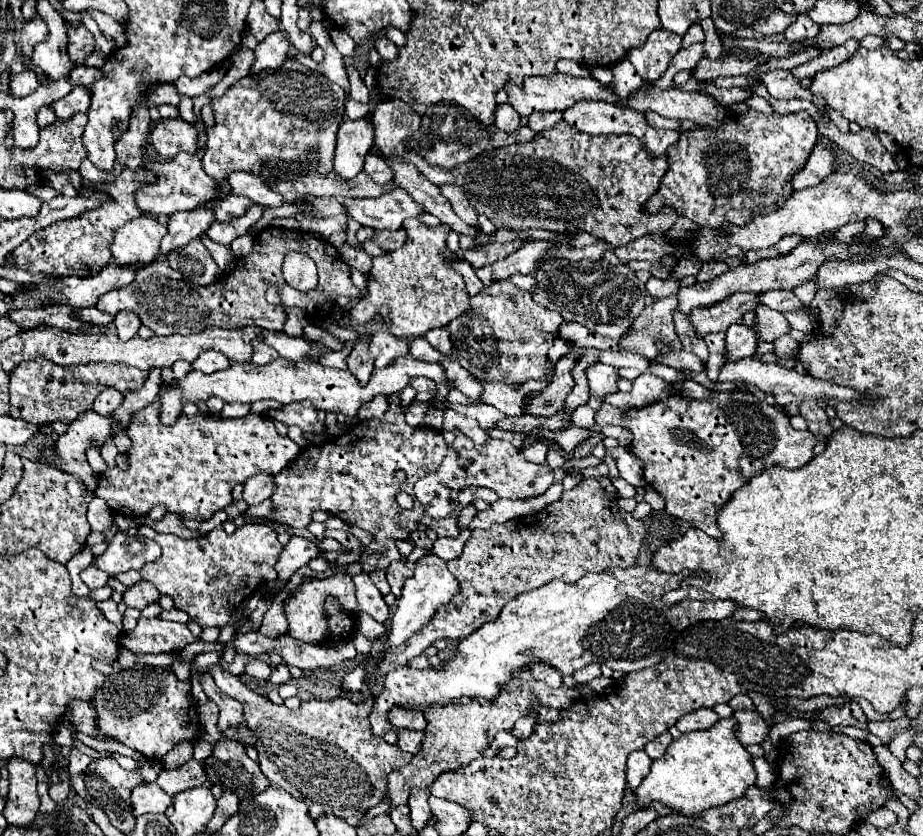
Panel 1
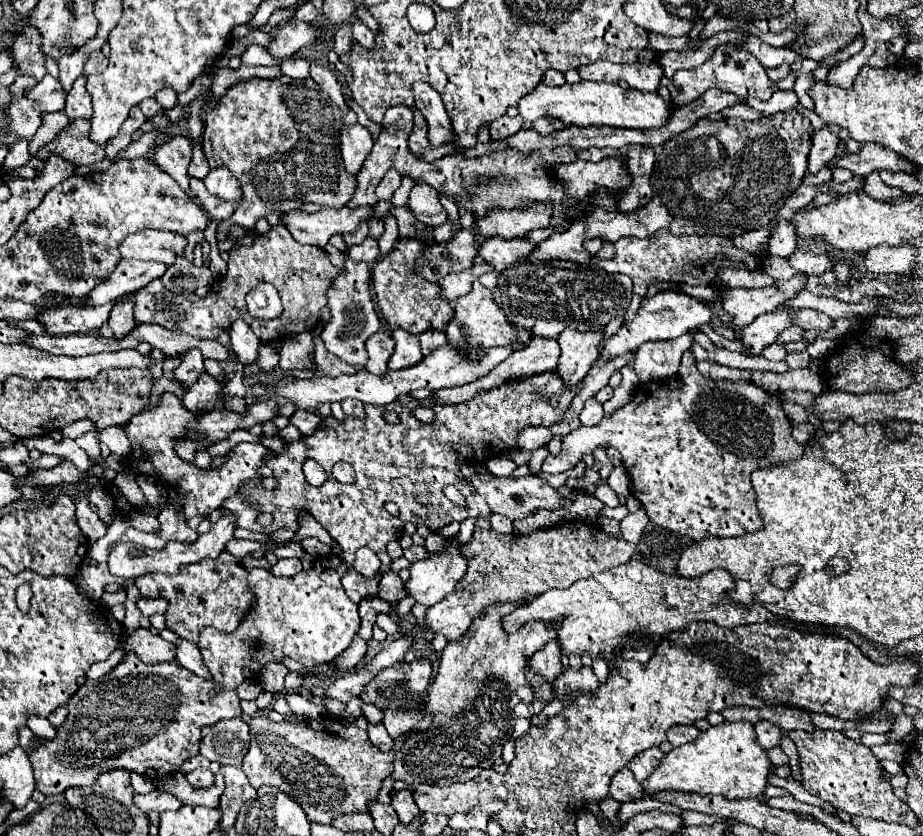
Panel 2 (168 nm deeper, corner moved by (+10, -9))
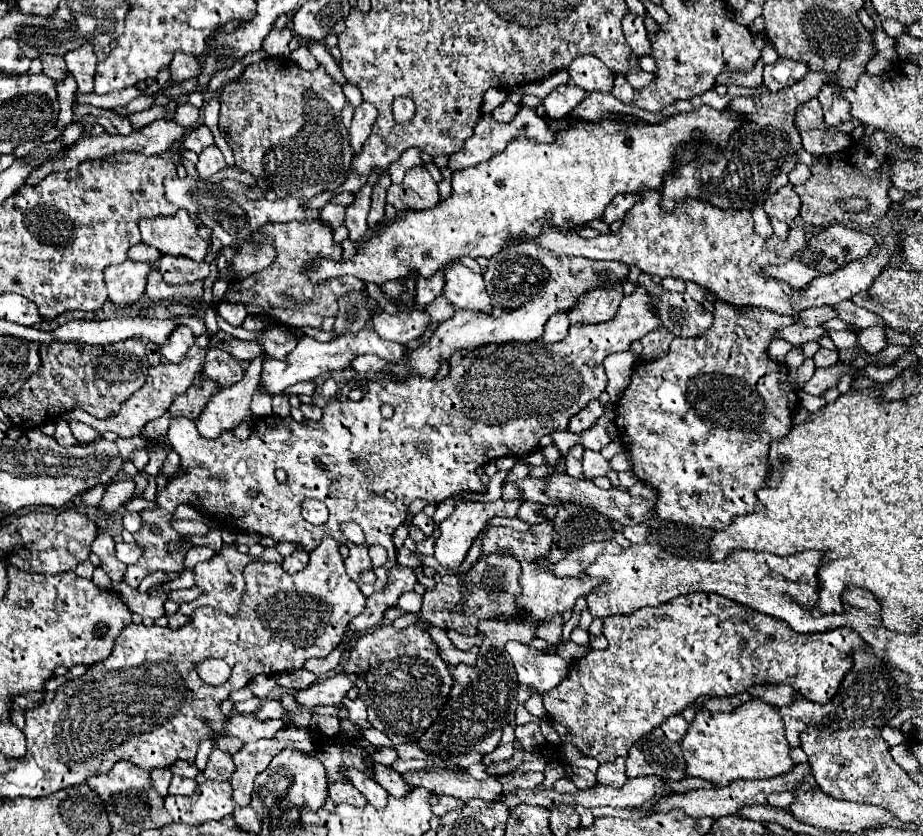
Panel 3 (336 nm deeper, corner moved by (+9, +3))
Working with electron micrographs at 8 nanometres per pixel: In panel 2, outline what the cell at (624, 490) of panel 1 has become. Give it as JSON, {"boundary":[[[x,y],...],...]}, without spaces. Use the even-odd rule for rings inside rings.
{"boundary":[[[602,484],[602,486],[598,486],[596,488],[596,494],[594,494],[602,504],[606,504],[606,506],[618,506],[620,502],[618,502],[618,496],[614,494],[614,490],[608,486],[608,484]]]}

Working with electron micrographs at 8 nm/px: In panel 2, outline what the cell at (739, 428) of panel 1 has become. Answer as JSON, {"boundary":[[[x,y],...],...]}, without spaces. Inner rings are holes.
{"boundary":[[[684,352],[680,372],[676,376],[682,382],[680,390],[668,390],[662,382],[640,384],[632,400],[610,416],[604,416],[596,426],[580,426],[562,440],[562,452],[558,456],[548,454],[542,472],[560,474],[572,470],[578,460],[592,454],[600,446],[612,446],[620,452],[622,464],[632,480],[632,494],[642,502],[648,518],[666,530],[680,532],[692,540],[704,540],[710,536],[742,536],[758,528],[746,528],[748,518],[760,518],[754,506],[754,490],[750,474],[760,468],[790,464],[798,460],[804,446],[798,444],[790,430],[792,424],[784,416],[778,402],[768,392],[750,382],[714,382],[704,378],[696,370],[696,360],[690,352]]]}

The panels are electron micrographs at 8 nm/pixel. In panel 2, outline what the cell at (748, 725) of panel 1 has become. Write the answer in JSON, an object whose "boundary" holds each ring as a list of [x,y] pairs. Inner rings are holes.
{"boundary":[[[758,722],[754,724],[754,734],[756,734],[756,744],[760,748],[774,748],[774,746],[780,746],[780,734],[782,730],[770,722]]]}

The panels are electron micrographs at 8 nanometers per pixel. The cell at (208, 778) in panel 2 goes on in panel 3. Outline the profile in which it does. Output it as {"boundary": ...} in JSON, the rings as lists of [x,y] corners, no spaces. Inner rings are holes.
{"boundary":[[[219,748],[213,750],[213,754],[209,756],[209,764],[203,770],[203,774],[207,778],[211,778],[211,780],[217,780],[217,778],[219,780],[229,780],[233,772],[235,772],[235,764],[233,764],[231,754],[227,754],[227,752],[219,750]]]}

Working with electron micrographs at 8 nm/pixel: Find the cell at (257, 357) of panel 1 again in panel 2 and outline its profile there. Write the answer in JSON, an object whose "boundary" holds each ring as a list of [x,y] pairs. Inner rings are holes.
{"boundary":[[[234,322],[234,326],[230,328],[230,342],[232,342],[232,350],[236,352],[240,364],[246,366],[258,360],[260,340],[250,330],[250,326],[246,326],[246,322]]]}

